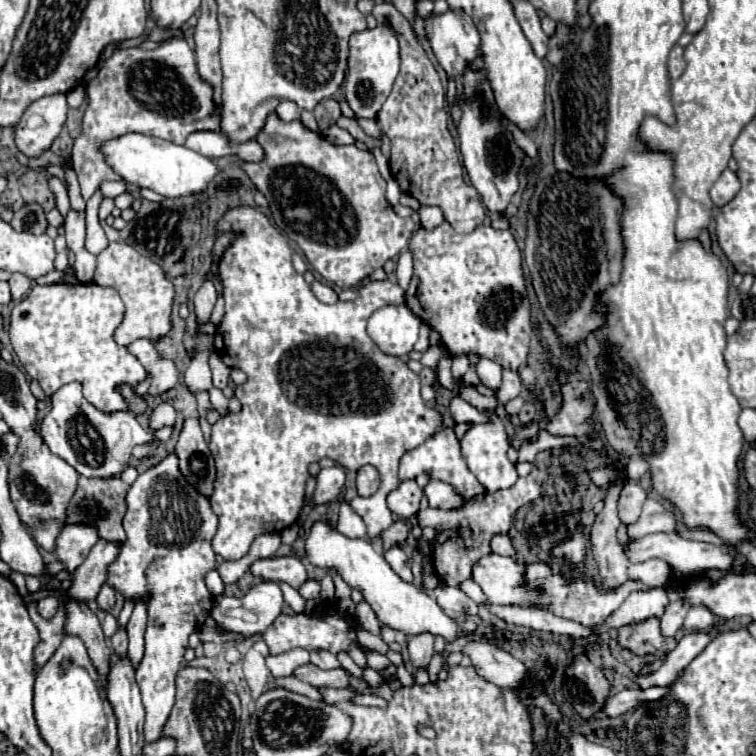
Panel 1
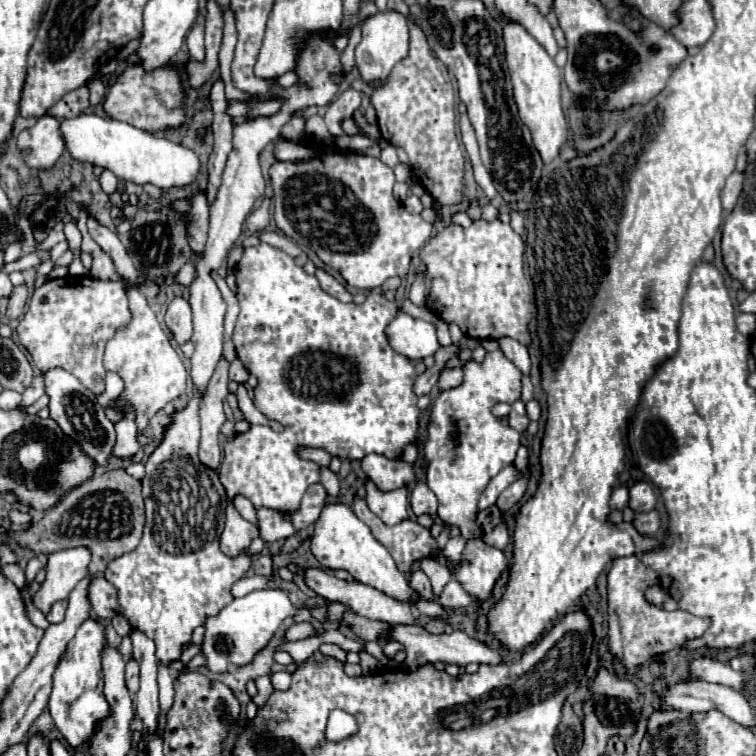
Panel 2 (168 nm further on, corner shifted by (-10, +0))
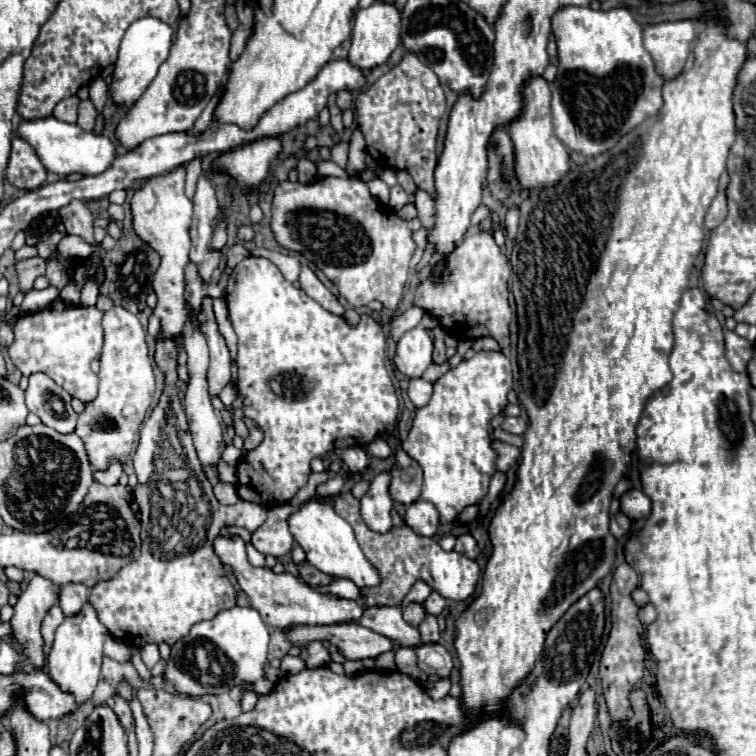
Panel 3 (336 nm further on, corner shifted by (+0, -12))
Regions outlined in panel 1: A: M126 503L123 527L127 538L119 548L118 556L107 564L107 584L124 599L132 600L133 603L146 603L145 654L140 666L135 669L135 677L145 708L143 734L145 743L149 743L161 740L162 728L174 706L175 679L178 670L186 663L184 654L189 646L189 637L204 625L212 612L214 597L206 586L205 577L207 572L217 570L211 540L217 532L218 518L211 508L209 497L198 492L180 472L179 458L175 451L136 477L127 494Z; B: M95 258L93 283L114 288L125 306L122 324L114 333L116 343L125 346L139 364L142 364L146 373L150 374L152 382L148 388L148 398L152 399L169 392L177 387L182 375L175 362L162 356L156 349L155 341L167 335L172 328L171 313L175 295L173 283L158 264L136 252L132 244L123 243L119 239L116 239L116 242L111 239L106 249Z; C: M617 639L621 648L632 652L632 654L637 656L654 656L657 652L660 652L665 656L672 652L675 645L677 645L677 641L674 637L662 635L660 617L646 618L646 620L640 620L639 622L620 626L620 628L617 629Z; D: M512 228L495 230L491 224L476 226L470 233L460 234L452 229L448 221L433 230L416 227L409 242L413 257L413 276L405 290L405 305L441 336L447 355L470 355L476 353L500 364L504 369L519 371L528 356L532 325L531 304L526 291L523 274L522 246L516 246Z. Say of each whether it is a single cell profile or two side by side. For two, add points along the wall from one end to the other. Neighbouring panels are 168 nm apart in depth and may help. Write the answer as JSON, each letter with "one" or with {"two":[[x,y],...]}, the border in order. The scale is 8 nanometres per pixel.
{"A":"one","B":{"two":[[154,341],[145,337],[138,337],[125,347]]},"C":"one","D":"one"}

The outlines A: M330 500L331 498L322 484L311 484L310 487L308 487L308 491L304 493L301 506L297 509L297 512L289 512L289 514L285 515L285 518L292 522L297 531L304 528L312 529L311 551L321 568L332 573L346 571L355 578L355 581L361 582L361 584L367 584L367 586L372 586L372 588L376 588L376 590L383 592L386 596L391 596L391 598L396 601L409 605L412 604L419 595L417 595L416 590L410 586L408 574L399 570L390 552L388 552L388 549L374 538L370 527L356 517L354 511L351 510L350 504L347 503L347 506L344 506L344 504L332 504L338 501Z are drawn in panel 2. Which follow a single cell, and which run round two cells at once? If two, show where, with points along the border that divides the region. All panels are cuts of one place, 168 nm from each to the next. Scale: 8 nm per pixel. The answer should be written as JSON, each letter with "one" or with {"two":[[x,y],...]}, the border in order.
{"A":{"two":[[330,501],[321,509],[311,528]]}}

